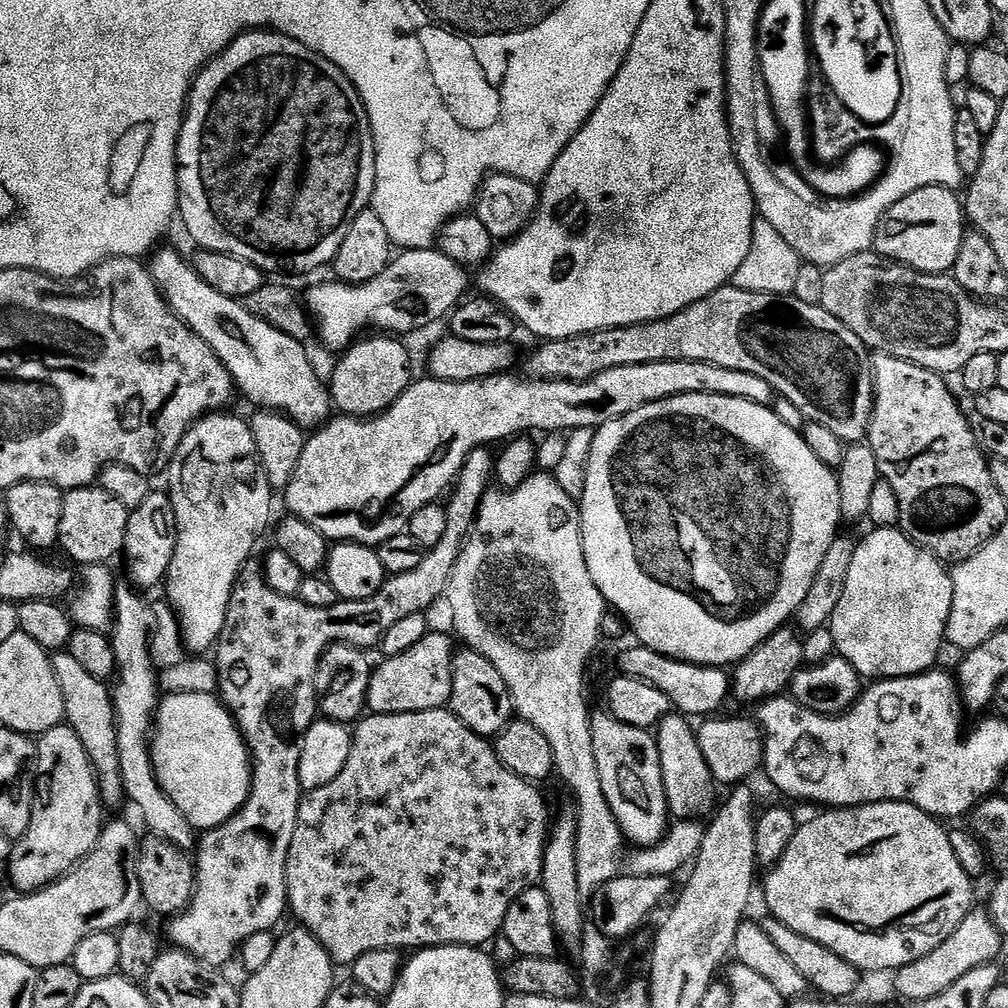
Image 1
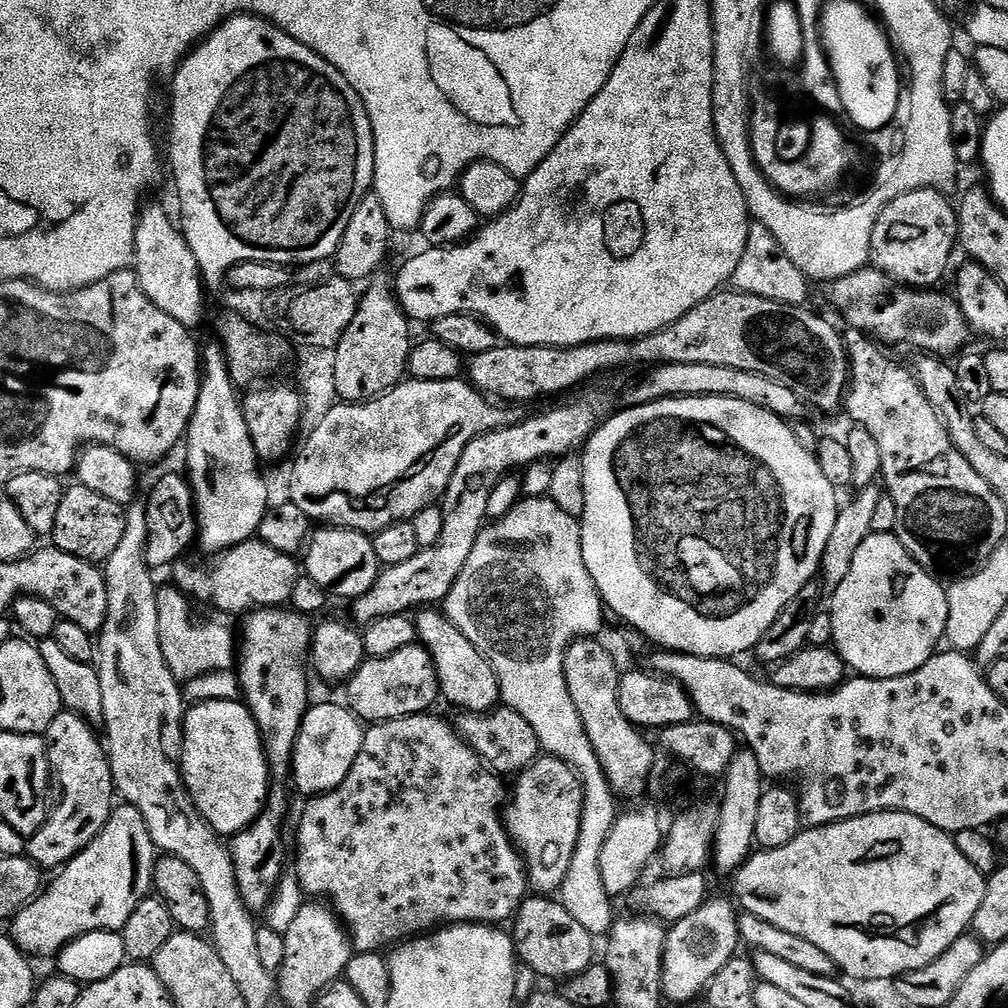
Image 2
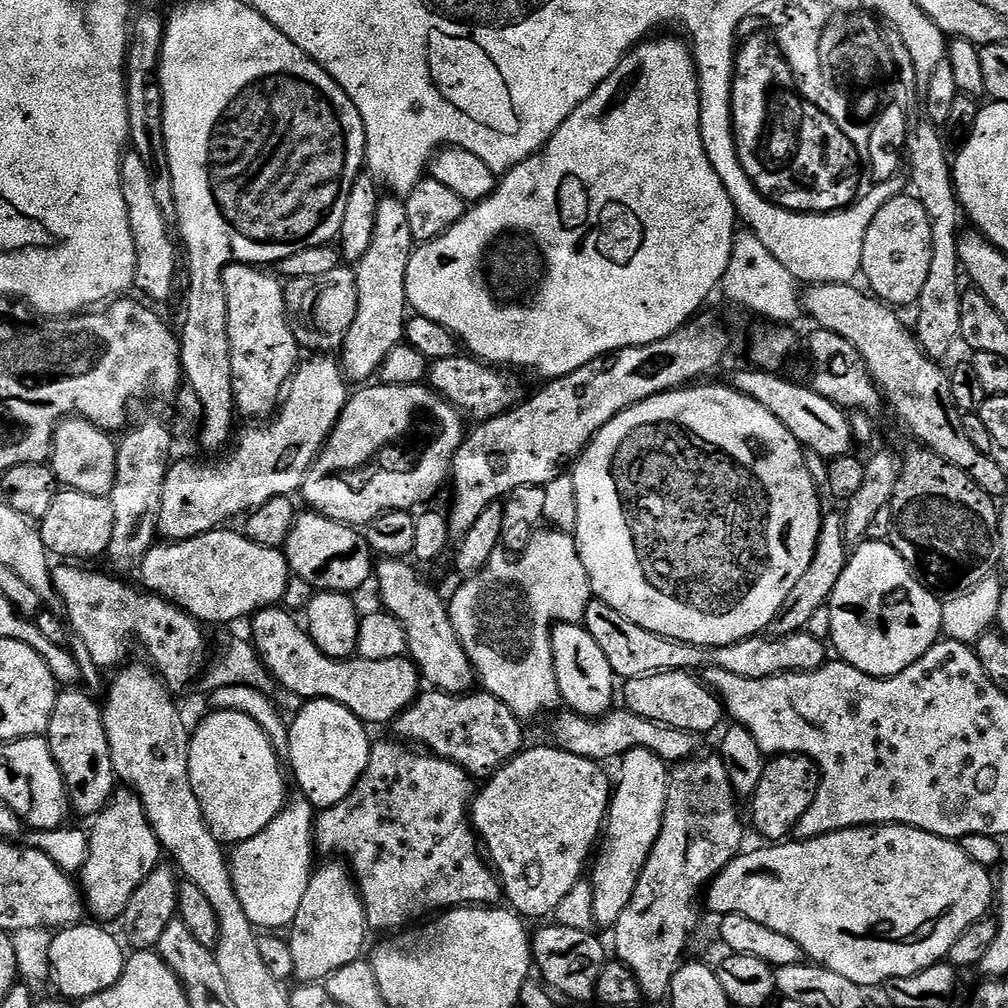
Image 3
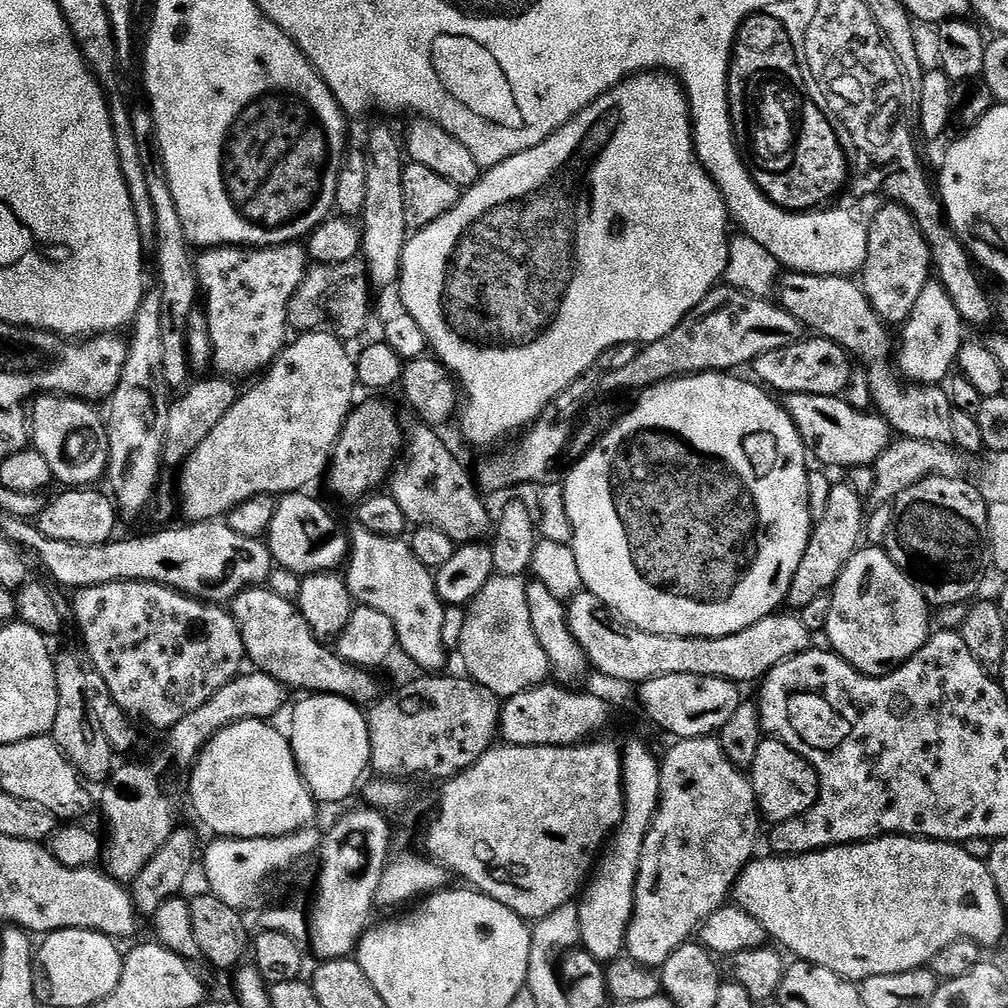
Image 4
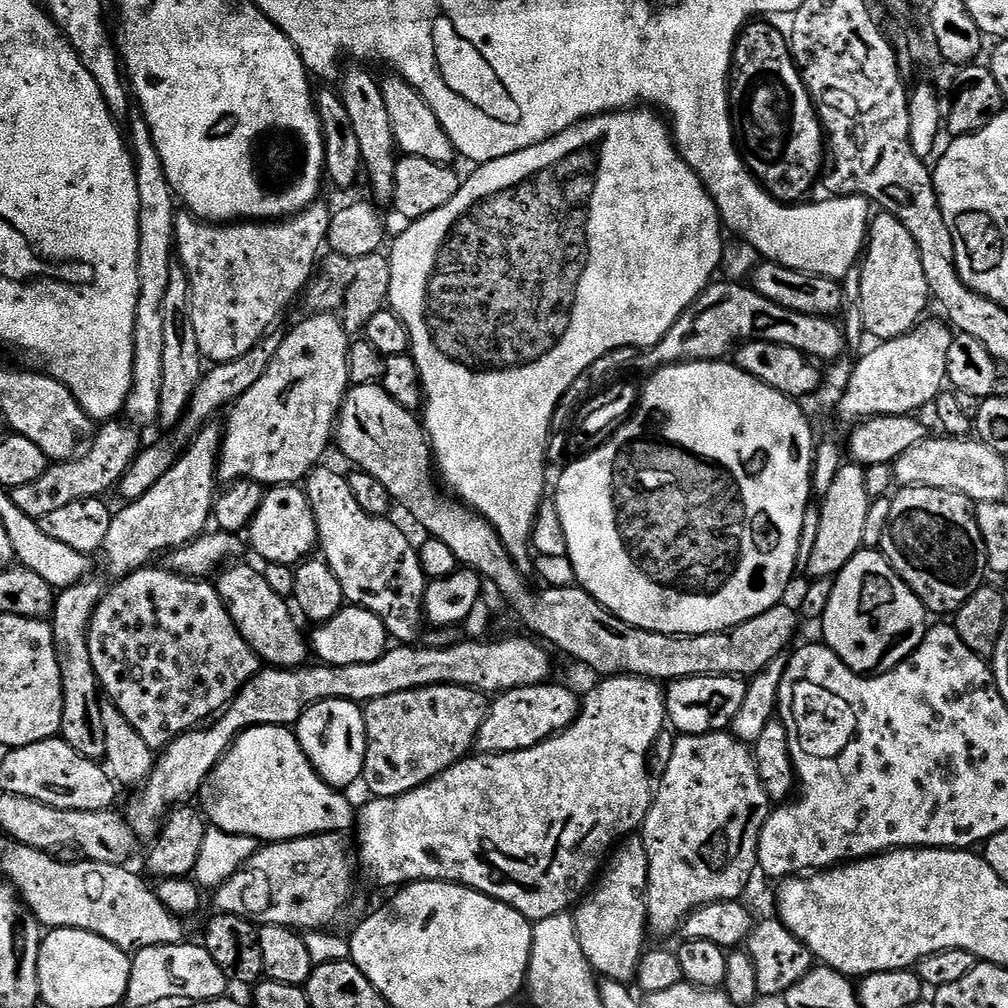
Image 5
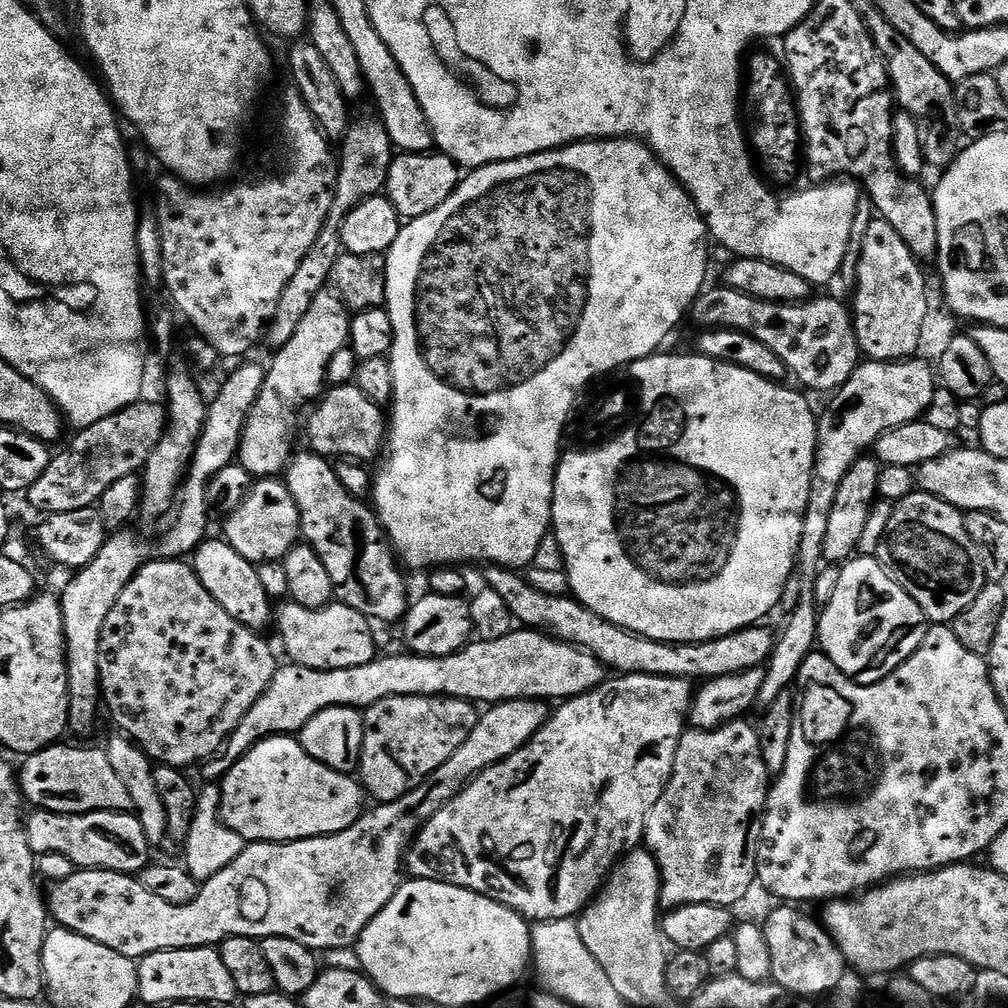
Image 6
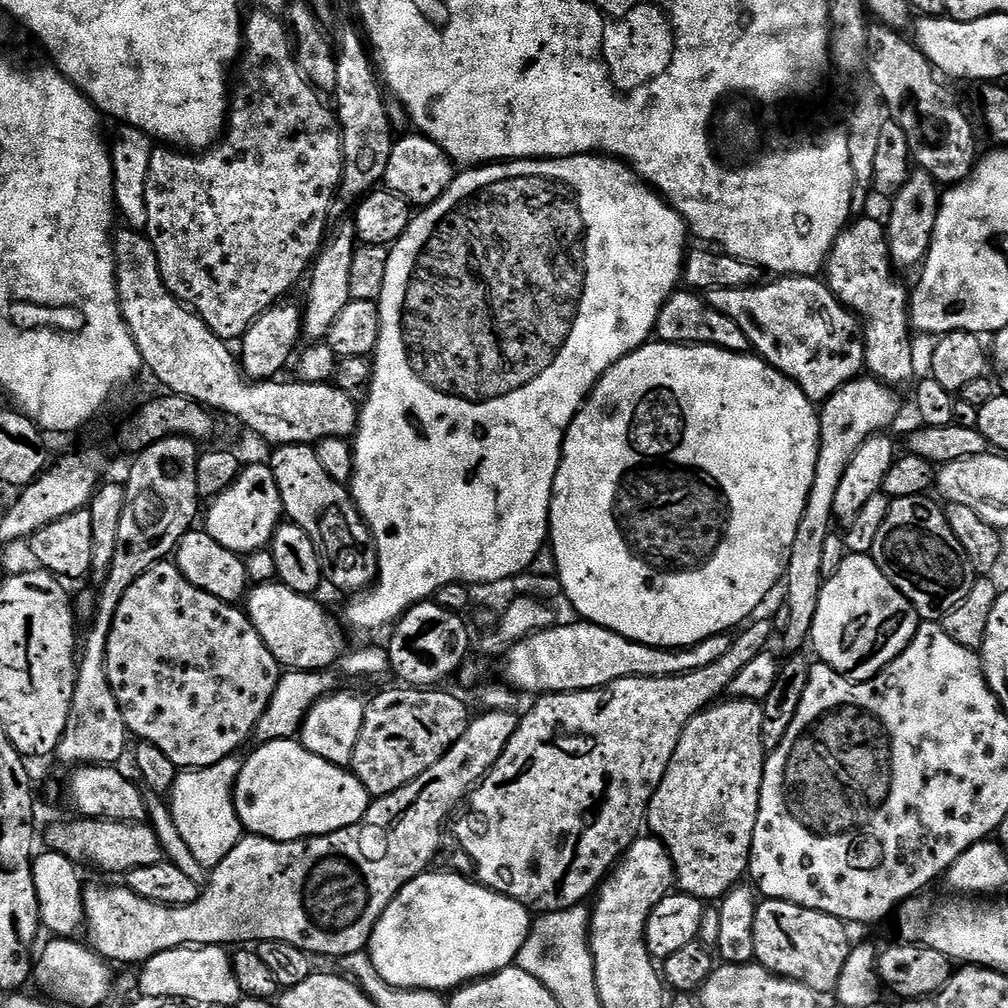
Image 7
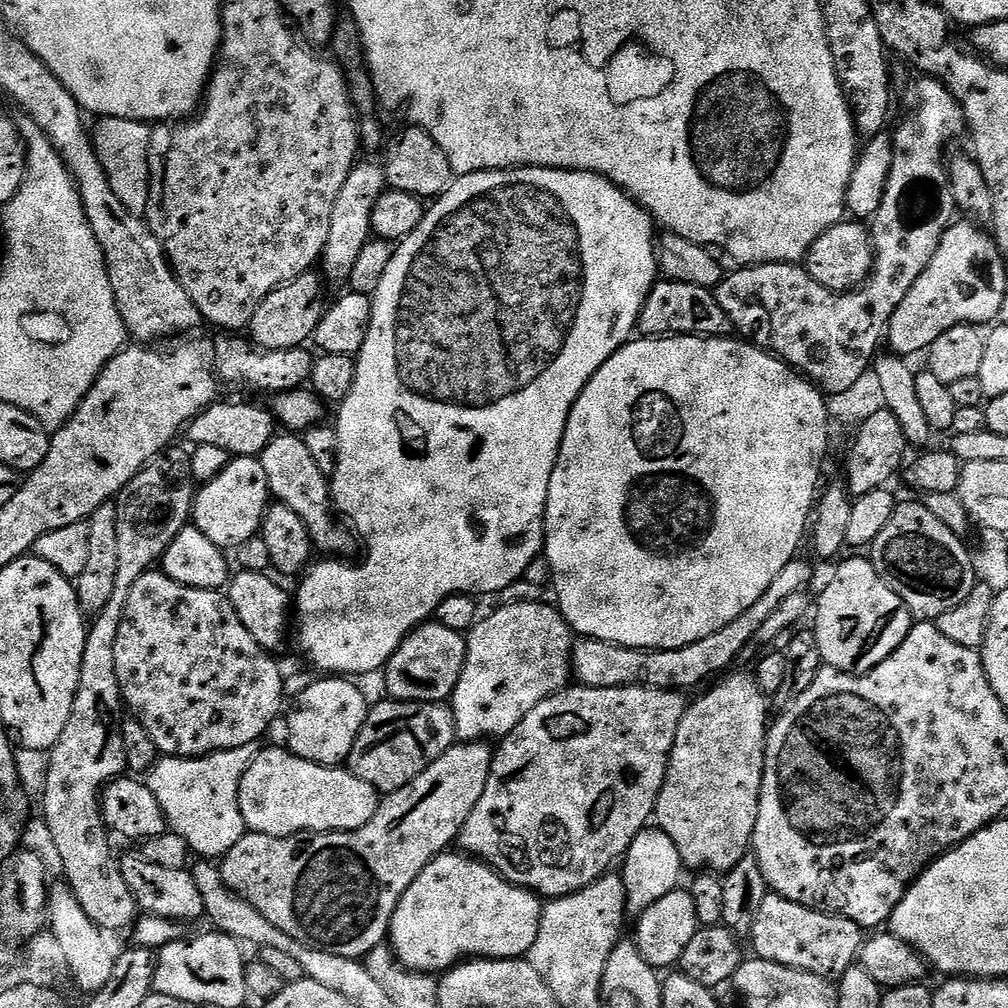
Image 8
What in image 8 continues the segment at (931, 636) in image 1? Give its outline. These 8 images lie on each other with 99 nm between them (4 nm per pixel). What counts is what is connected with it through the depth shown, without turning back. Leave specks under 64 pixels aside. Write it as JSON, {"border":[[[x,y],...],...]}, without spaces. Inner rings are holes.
{"border":[[[871,559],[848,560],[835,565],[836,573],[815,601],[814,635],[821,661],[839,672],[859,674],[878,666],[907,638],[914,617],[907,606],[878,578]]]}

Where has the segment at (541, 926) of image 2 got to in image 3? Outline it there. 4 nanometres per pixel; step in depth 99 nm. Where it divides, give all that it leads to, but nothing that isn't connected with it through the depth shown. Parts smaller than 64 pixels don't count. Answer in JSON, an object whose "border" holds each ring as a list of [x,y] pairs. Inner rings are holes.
{"border":[[[555,922],[549,928],[540,928],[531,937],[532,962],[535,971],[553,988],[553,993],[561,992],[568,1000],[592,1000],[598,978],[602,974],[606,957],[606,944],[592,932],[570,930]],[[556,991],[556,992],[555,992]]]}

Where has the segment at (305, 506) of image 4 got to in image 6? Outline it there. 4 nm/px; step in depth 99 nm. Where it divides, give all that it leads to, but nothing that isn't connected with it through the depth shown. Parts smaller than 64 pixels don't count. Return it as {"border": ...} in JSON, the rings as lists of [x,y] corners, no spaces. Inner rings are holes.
{"border":[[[280,478],[257,479],[238,510],[227,516],[223,524],[223,539],[234,550],[238,550],[242,558],[255,565],[263,564],[265,560],[283,561],[284,556],[296,547],[302,536],[298,506],[287,483]]]}

